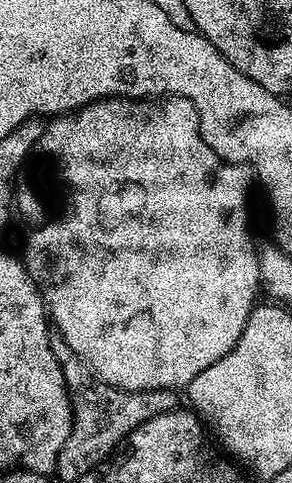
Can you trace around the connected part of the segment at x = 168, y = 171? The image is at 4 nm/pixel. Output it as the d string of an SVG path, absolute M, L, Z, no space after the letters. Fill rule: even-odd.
M170 95L161 98L159 101L145 101L142 99L97 99L95 103L85 103L83 107L79 107L67 115L59 115L51 118L49 123L43 128L41 137L38 142L38 151L40 149L40 168L34 171L35 179L42 179L40 185L58 185L54 189L62 189L62 209L66 211L64 217L56 223L52 223L50 227L44 227L44 231L32 235L30 239L22 239L22 262L28 269L28 275L35 281L36 288L40 291L46 304L46 310L50 316L51 322L54 324L55 330L64 338L66 345L70 345L70 349L74 349L74 353L78 353L78 357L82 357L82 361L86 361L86 365L94 374L104 383L109 383L111 387L120 387L123 391L176 391L177 389L187 389L194 381L194 377L198 377L198 373L202 373L202 369L210 369L210 365L214 365L214 361L222 361L222 357L226 357L226 353L230 353L230 349L234 349L234 345L238 345L238 337L242 337L242 329L246 329L246 321L250 317L252 308L257 306L258 299L256 294L261 294L260 285L260 257L258 254L258 243L252 240L252 231L248 228L248 186L254 183L254 175L251 170L243 163L227 163L225 159L220 159L218 153L214 153L214 149L210 149L210 145L206 145L203 135L200 133L200 114L196 105L181 95Z

